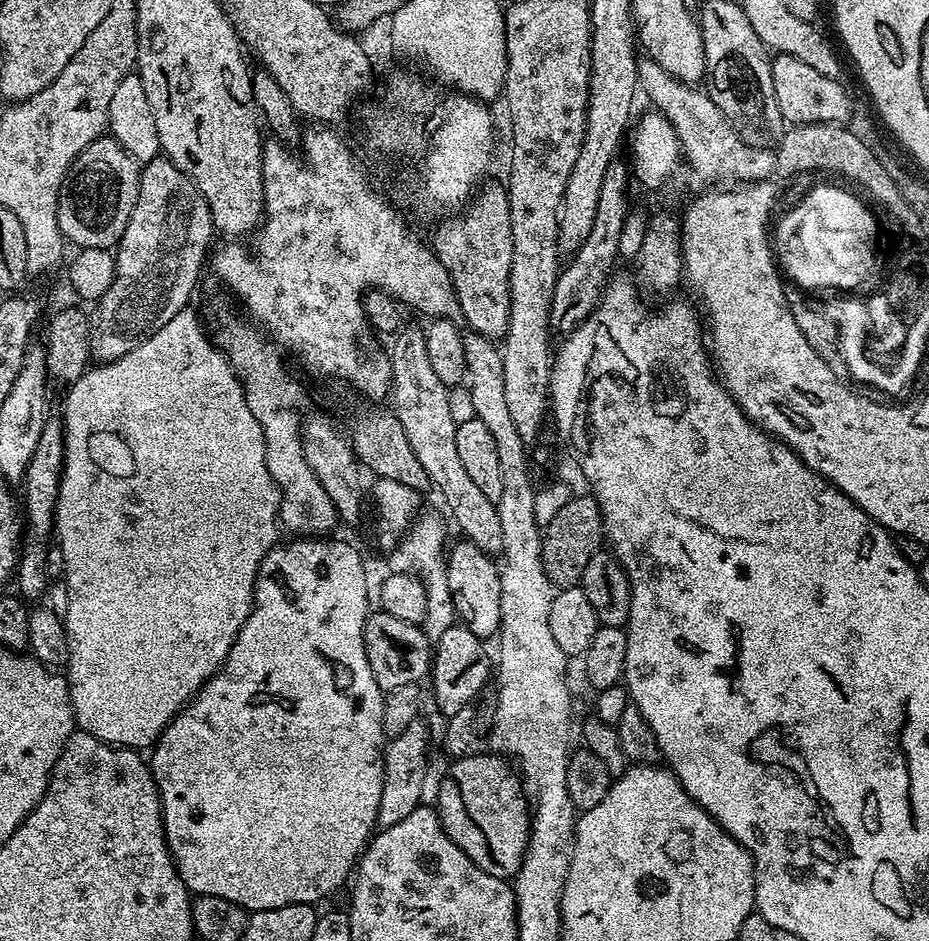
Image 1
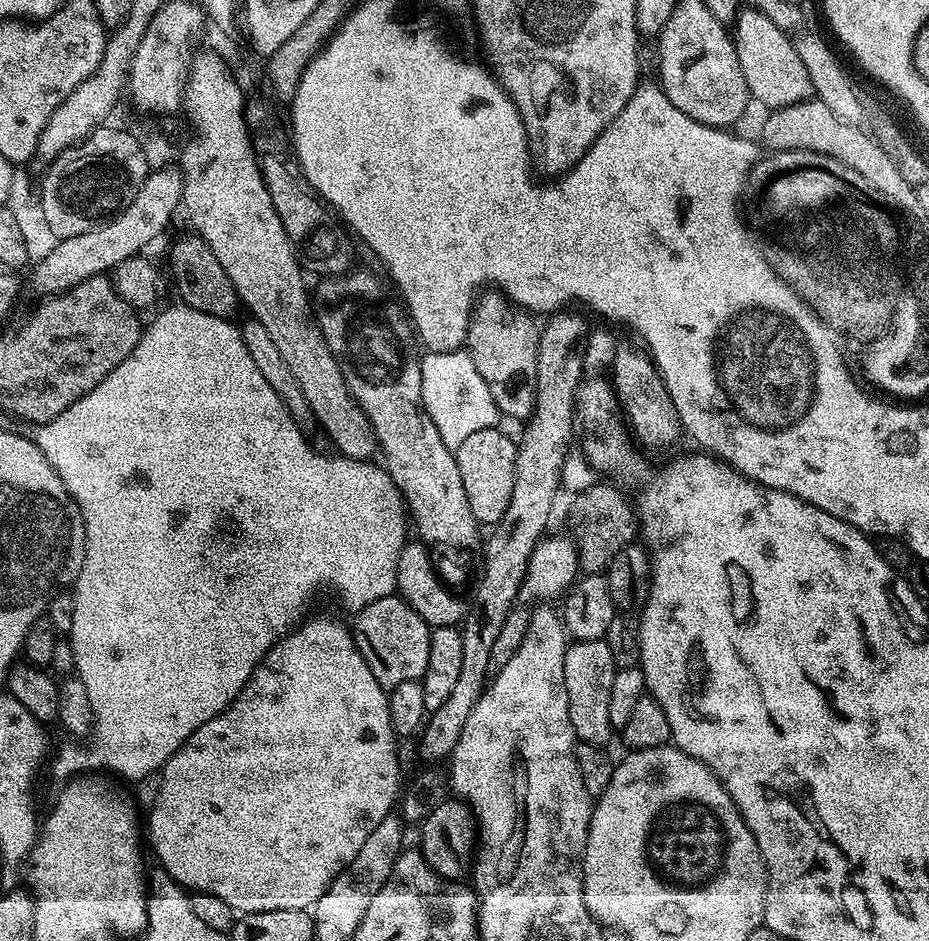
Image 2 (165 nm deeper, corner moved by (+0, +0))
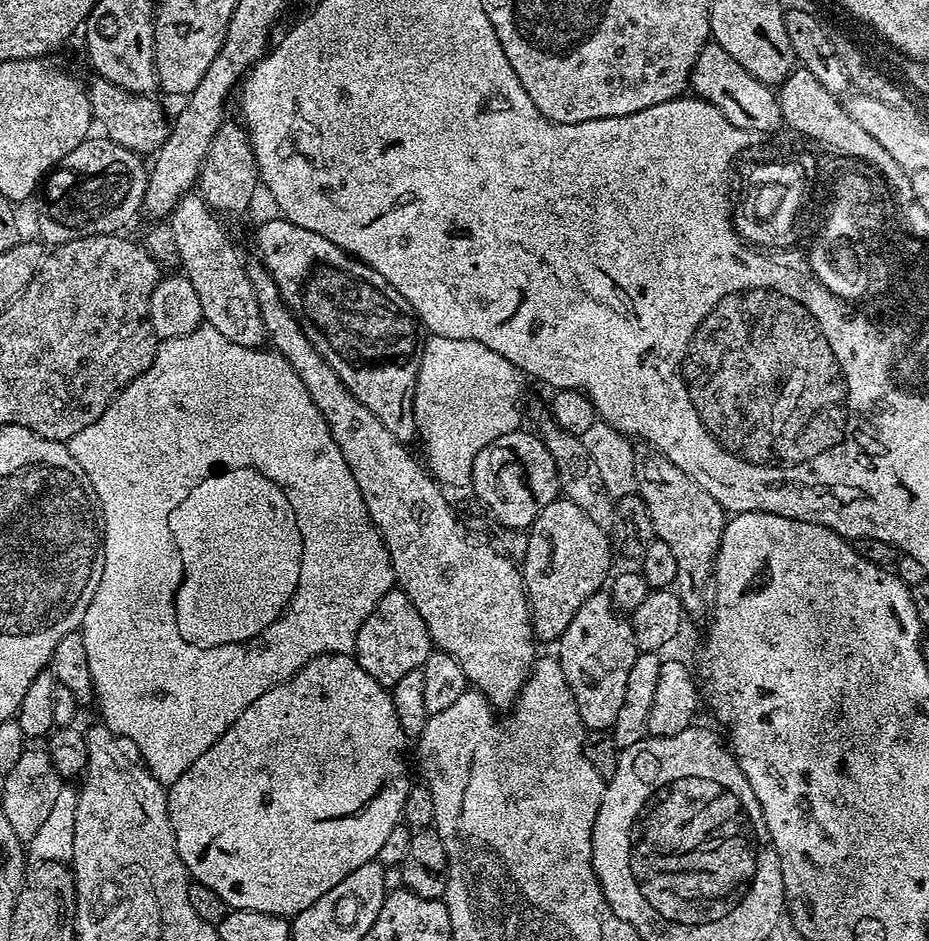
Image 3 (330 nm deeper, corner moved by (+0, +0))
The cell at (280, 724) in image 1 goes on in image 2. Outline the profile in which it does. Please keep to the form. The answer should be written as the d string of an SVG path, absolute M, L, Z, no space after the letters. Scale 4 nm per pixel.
M316 616L313 620L305 619L296 625L287 636L282 637L260 661L246 686L236 696L236 701L229 704L220 715L210 718L180 749L165 762L159 773L160 793L152 804L152 813L146 824L146 840L152 843L152 852L160 859L159 867L170 874L177 884L192 892L214 894L222 898L237 914L249 912L269 912L270 910L305 910L311 909L326 894L326 890L338 878L338 874L350 862L354 854L362 850L369 834L374 834L374 826L382 822L397 807L400 786L400 767L402 761L398 751L398 737L390 722L390 706L386 690L370 674L366 658L358 650L347 623L332 620L328 616Z

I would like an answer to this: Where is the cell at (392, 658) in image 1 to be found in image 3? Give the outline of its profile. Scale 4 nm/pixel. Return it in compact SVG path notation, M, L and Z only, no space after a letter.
M399 590L389 591L362 622L356 639L356 660L378 683L391 686L415 668L423 669L426 658L433 652L434 645L422 622L422 614L414 610L414 602Z

